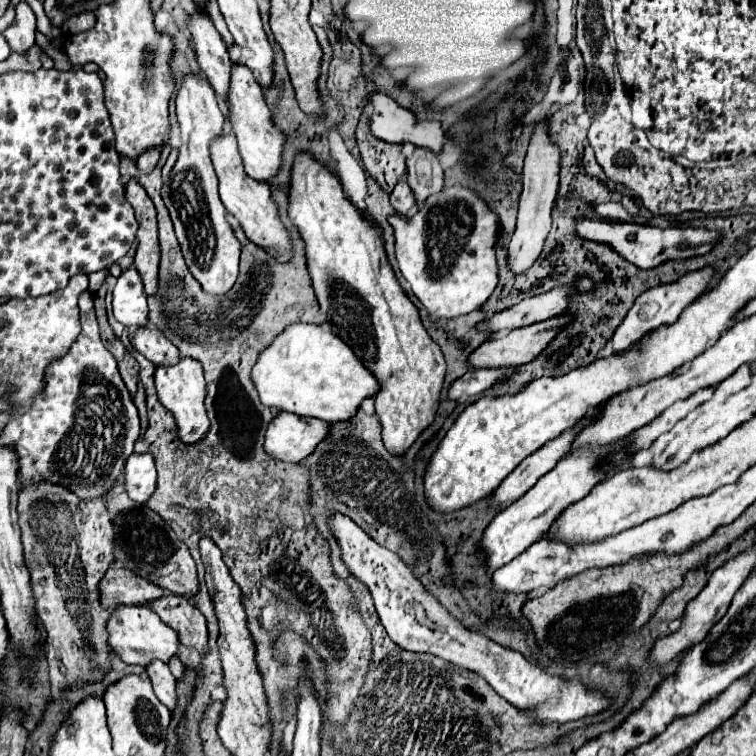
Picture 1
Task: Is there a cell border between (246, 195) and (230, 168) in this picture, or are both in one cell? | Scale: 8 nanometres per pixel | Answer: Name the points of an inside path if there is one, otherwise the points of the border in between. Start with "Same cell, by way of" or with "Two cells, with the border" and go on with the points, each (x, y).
Same cell, by way of (242, 195)

